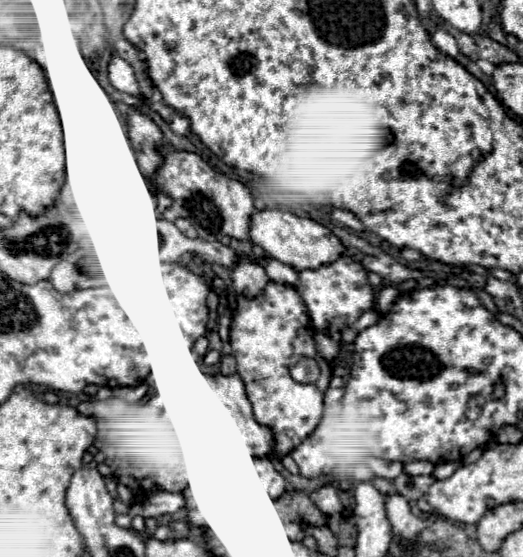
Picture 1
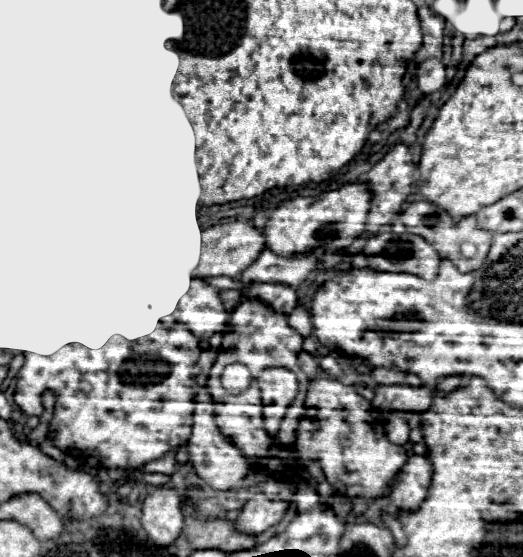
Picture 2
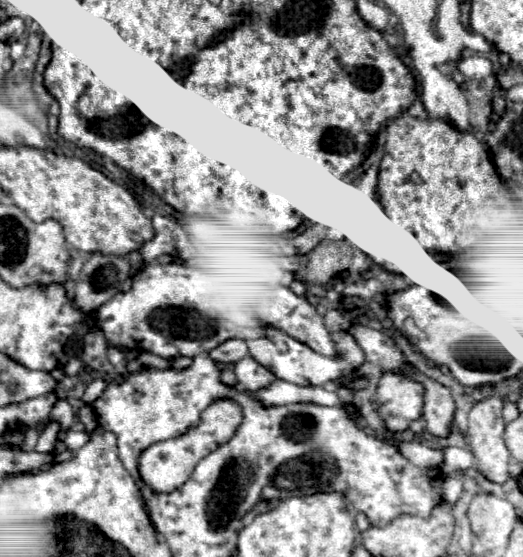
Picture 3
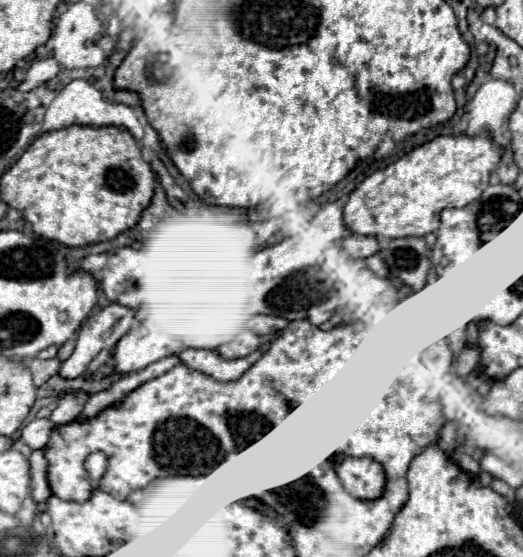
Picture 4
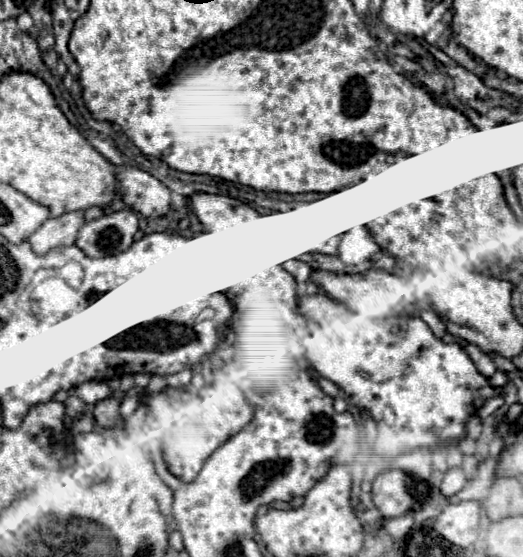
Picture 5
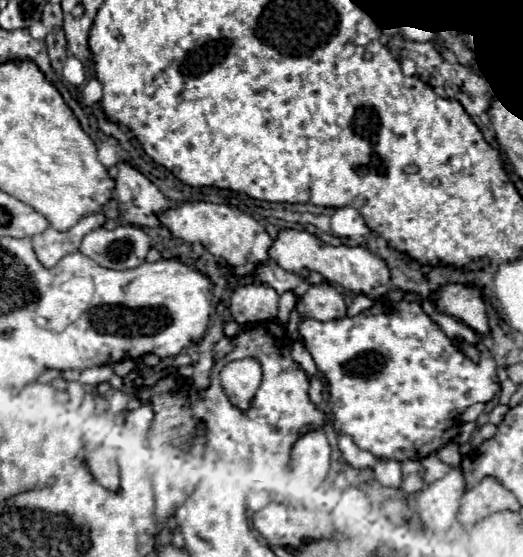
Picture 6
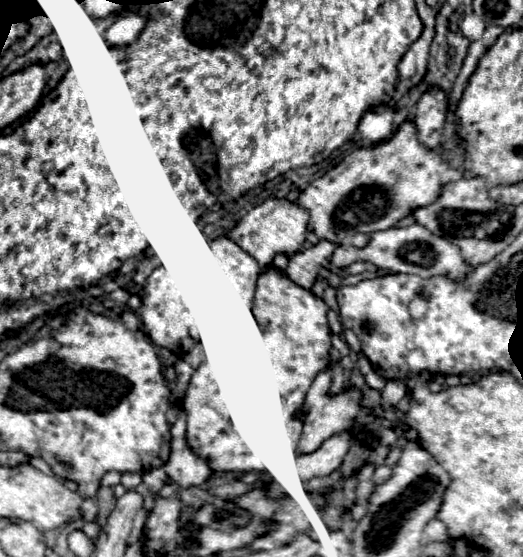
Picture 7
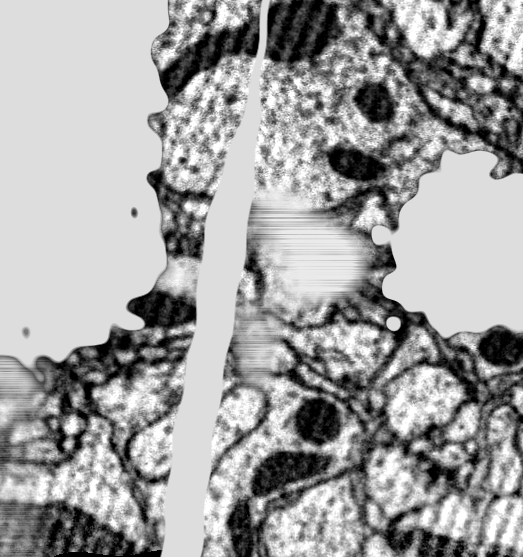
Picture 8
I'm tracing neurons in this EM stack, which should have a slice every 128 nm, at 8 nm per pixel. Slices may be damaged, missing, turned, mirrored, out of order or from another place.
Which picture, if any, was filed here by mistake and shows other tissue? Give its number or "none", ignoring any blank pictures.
none

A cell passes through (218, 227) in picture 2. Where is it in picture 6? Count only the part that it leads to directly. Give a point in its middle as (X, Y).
(355, 269)

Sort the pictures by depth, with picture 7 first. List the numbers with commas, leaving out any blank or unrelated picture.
7, 1, 2, 6, 5, 8, 3, 4

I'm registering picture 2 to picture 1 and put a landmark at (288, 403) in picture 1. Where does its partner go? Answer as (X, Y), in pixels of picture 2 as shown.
(252, 411)

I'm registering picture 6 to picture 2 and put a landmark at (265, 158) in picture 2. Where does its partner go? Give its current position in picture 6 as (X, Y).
(250, 156)

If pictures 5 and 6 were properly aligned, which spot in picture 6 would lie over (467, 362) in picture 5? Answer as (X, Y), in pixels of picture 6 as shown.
(452, 360)

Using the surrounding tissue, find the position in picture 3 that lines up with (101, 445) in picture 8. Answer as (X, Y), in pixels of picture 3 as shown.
(113, 454)

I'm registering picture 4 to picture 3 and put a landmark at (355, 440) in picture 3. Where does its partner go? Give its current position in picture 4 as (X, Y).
(144, 411)

